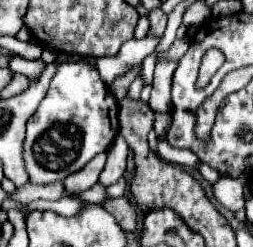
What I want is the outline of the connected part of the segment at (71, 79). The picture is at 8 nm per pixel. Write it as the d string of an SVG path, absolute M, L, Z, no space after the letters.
M63 63L53 77L45 99L27 121L27 133L23 139L23 161L29 173L29 181L63 181L67 175L87 165L97 153L107 151L119 131L117 109L117 99L111 95L93 67L89 67L87 63Z

